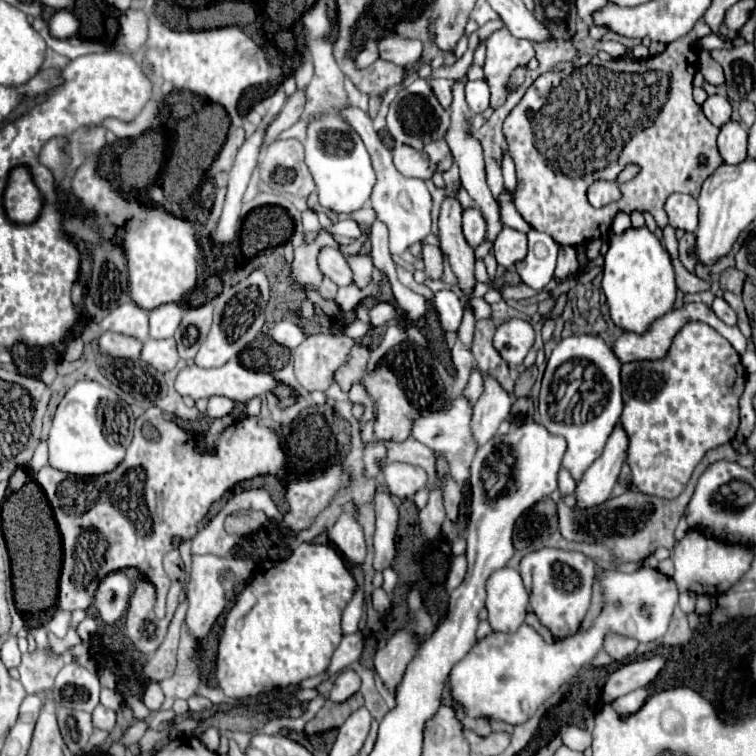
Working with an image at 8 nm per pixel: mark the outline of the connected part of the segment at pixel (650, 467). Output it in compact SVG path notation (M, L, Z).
M703 322L685 324L675 336L665 360L623 364L621 382L625 406L621 414L621 428L629 436L625 462L631 468L631 484L643 494L677 498L705 452L727 444L735 436L739 428L739 396L743 392L745 378L747 374L741 366L739 354L715 328Z

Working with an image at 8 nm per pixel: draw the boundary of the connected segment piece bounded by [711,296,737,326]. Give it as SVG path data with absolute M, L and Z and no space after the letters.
M715 296L713 304L711 304L711 310L717 314L717 318L721 318L729 326L733 326L737 322L737 314L733 312L733 308L723 298L719 298L719 296Z

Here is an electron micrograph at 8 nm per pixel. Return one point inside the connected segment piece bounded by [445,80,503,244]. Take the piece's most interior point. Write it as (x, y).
(466, 150)

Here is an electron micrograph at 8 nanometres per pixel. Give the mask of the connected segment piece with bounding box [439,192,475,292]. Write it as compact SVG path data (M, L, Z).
M447 194L443 204L441 204L441 214L439 214L439 240L441 240L441 250L449 258L451 268L455 276L459 278L459 286L465 292L471 292L475 286L475 276L473 276L473 248L465 242L463 232L461 232L461 214L463 208L457 200L455 194Z

